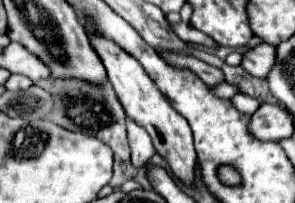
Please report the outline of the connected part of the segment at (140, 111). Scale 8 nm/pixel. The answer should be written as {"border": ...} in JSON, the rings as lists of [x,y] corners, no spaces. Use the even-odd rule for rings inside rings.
{"border":[[[88,32],[88,38],[108,72],[108,80],[114,86],[114,92],[118,94],[118,100],[122,102],[126,116],[140,122],[148,130],[148,134],[152,136],[152,142],[156,146],[156,152],[162,158],[166,158],[172,174],[180,182],[192,184],[194,170],[196,170],[196,150],[194,150],[192,130],[190,130],[188,122],[170,106],[170,102],[158,90],[156,82],[146,74],[146,70],[142,68],[142,64],[136,58],[132,58],[128,52],[124,52],[114,40],[108,40],[108,38],[100,36],[98,32],[96,34]]]}

